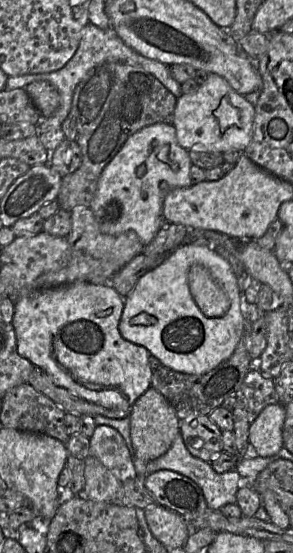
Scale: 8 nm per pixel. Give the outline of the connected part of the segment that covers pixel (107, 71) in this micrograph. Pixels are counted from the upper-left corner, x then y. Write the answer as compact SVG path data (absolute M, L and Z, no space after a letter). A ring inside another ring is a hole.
M104 62L92 68L77 85L70 112L61 125L65 139L77 143L80 147L82 160L73 173L62 177L61 188L56 198L60 209L70 211L76 206L90 207L103 169L118 153L125 141L144 127L156 123L172 124L176 103L177 96L153 74L140 66L123 62Z

